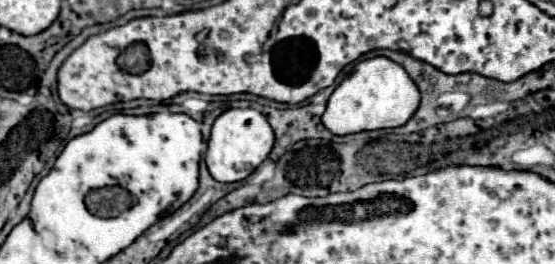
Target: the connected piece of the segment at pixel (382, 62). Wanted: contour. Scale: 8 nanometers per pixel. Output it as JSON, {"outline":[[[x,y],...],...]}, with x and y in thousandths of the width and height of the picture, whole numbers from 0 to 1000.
{"outline":[[[670,216],[649,231],[641,261],[602,337],[602,352],[591,375],[587,428],[580,436],[580,466],[602,511],[724,481],[750,428],[753,398],[757,398],[753,330],[735,292],[728,254],[699,216]]]}

